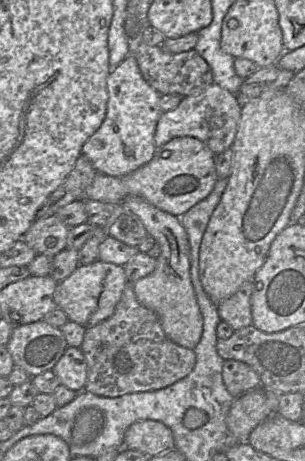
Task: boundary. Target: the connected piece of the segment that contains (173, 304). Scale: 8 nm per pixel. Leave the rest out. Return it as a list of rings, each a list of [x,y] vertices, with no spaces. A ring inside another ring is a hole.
[[[128,196],[121,203],[126,212],[140,219],[148,235],[160,248],[154,271],[133,283],[137,300],[157,314],[168,339],[193,350],[201,339],[203,318],[191,282],[189,242],[180,218],[156,208],[140,197]]]

